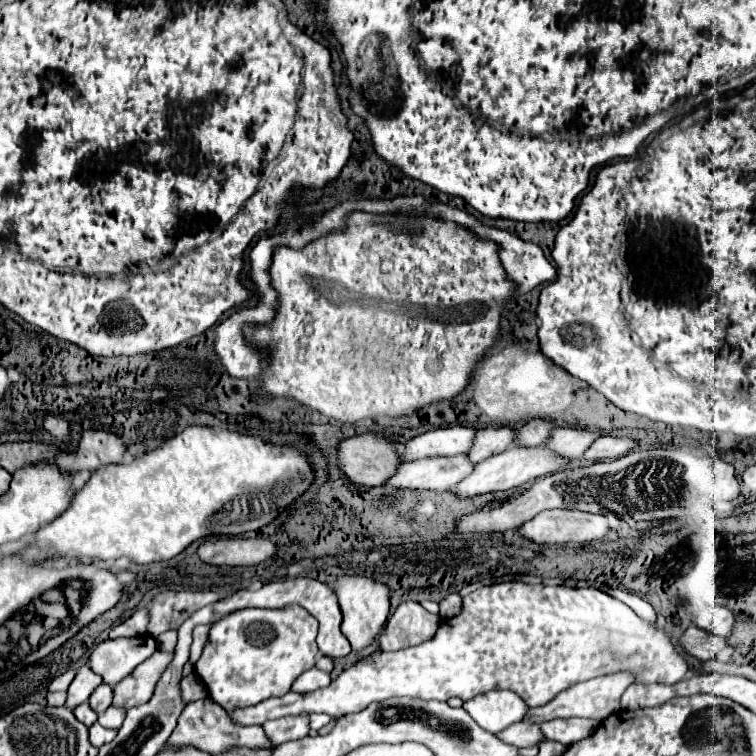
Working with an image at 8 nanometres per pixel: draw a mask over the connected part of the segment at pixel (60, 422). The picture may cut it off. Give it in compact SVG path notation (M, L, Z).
M47 414L45 416L45 420L43 420L43 428L47 430L47 432L51 432L57 440L61 440L61 442L69 442L69 426L67 426L67 422L61 418L61 416L53 416L53 414Z

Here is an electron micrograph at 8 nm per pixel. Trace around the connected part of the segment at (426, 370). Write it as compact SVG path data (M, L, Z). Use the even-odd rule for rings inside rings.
M363 212L347 218L347 230L341 236L331 232L303 250L277 248L271 264L273 286L279 292L277 316L265 326L245 326L247 338L273 352L271 366L260 377L261 391L268 396L293 398L349 424L379 414L409 416L425 404L451 400L467 386L475 362L493 346L501 310L513 292L513 284L497 262L497 250L493 242L475 238L453 222L431 216ZM273 326L281 332L269 332Z

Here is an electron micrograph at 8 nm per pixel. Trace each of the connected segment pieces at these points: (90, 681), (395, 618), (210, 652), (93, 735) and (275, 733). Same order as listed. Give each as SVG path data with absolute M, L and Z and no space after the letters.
M89 666L79 668L79 672L77 672L75 680L73 680L73 682L71 682L71 686L69 686L65 706L73 710L75 706L79 706L79 704L87 702L87 700L89 700L89 696L93 694L93 690L95 690L101 682L103 682L103 680L101 680L101 676L97 676Z
M401 602L391 618L387 618L381 632L381 650L401 650L405 646L421 644L429 640L441 624L441 618L429 614L419 602Z
M289 604L275 610L245 608L213 624L209 642L195 664L209 698L227 712L247 708L271 696L283 696L305 670L315 666L317 620L301 606Z
M95 722L91 728L89 728L89 740L95 748L101 748L103 744L109 744L113 738L117 736L117 730L111 730L111 728L103 728L99 722Z
M309 714L269 720L263 724L263 730L267 738L273 742L273 746L291 742L291 740L301 740L303 736L309 734Z

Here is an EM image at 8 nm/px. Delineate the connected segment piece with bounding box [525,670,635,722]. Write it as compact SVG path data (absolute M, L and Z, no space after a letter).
M625 670L625 672L615 672L609 676L599 676L593 680L587 680L583 684L577 684L565 692L561 692L555 700L541 708L531 708L527 714L527 722L543 722L543 720L553 720L553 718L571 718L571 716L581 716L581 718L593 718L597 722L603 722L607 716L615 714L619 710L619 698L623 690L635 682L635 674Z

